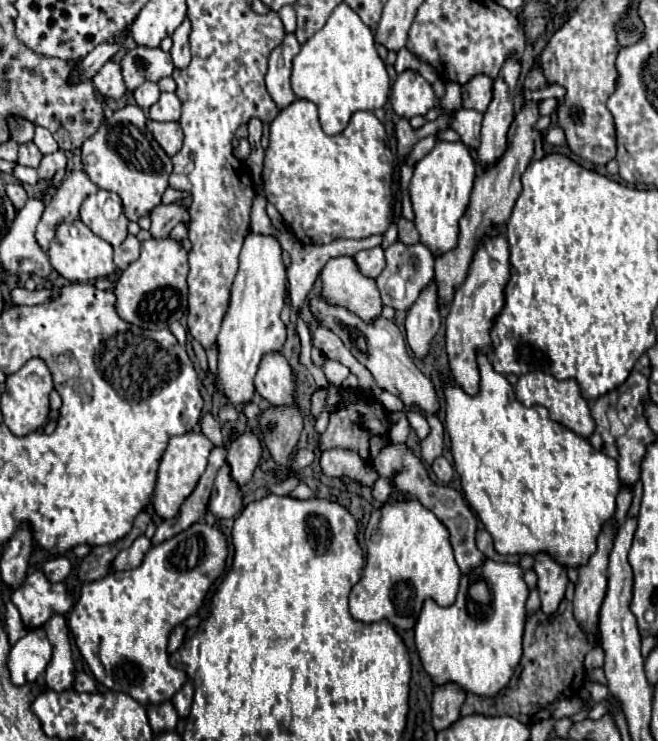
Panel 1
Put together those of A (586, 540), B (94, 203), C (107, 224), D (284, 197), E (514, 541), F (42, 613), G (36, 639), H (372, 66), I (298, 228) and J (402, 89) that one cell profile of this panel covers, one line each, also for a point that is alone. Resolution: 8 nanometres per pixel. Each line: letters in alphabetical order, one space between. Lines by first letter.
A E
B C
D I
F
G
H
J

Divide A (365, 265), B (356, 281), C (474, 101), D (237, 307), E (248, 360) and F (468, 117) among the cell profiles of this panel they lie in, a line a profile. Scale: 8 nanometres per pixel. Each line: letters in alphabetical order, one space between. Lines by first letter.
A
B
C
D E
F

